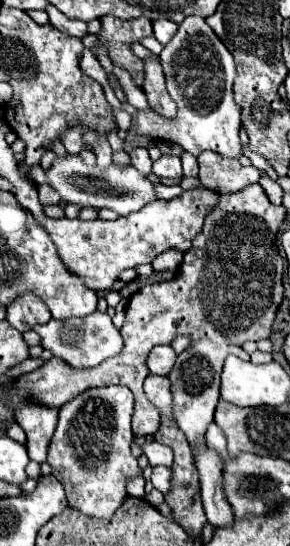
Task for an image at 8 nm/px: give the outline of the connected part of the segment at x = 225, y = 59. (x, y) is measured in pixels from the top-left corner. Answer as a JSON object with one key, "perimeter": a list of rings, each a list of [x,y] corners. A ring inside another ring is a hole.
{"perimeter":[[[188,16],[180,24],[176,36],[164,46],[160,64],[164,68],[168,94],[178,104],[178,114],[176,118],[168,120],[164,116],[158,116],[152,108],[138,110],[132,116],[130,128],[138,136],[178,144],[194,156],[204,150],[212,150],[222,156],[238,158],[242,154],[242,148],[238,138],[240,106],[236,106],[232,94],[234,58],[202,16]]]}

